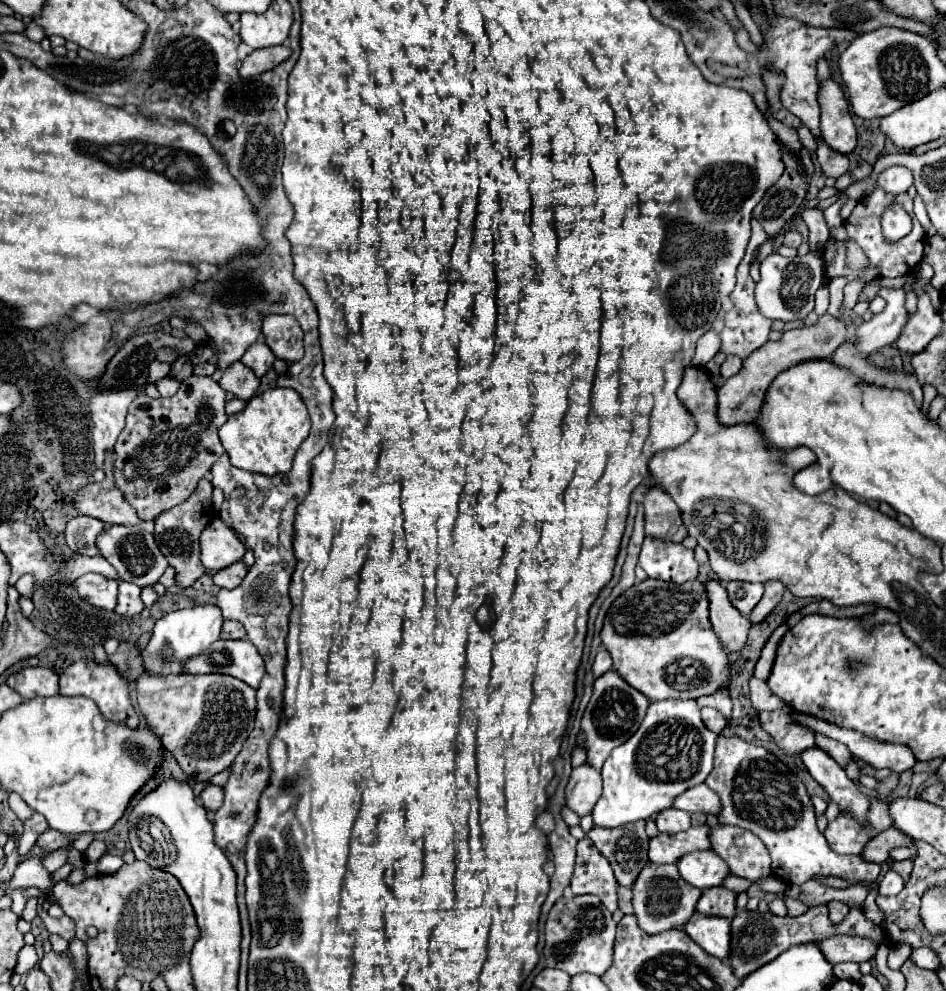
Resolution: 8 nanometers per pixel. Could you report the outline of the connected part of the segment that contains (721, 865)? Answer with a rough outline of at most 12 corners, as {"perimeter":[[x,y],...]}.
{"perimeter":[[714,851],[678,861],[684,881],[698,889],[720,887],[730,867]]}

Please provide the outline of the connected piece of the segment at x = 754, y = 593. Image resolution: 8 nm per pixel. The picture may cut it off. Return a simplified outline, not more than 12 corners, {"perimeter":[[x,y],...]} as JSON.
{"perimeter":[[728,583],[730,603],[742,613],[758,605],[762,583]]}

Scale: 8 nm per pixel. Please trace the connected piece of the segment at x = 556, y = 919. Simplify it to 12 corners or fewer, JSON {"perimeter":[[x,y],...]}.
{"perimeter":[[592,895],[546,921],[546,965],[604,975],[616,923]]}

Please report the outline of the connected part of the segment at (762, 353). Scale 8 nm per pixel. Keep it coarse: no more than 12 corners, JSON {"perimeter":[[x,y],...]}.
{"perimeter":[[822,315],[744,359],[718,389],[724,425],[754,423],[774,377],[826,359],[848,339]]}

